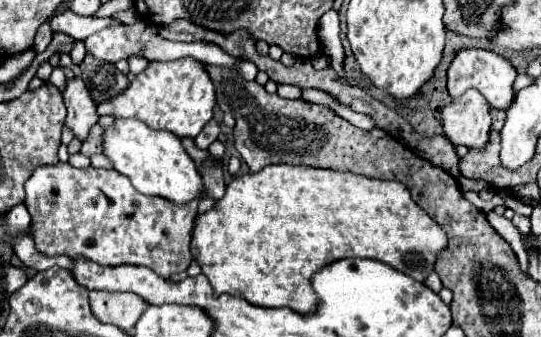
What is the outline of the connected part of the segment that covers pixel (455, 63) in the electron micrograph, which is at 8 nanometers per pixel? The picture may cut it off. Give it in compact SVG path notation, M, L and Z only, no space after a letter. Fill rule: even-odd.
M480 48L458 50L448 68L448 92L454 100L460 98L466 90L476 88L488 100L488 104L498 110L510 108L510 104L514 100L514 90L512 90L514 80L516 80L516 70L506 58L502 58L490 50L480 50Z

